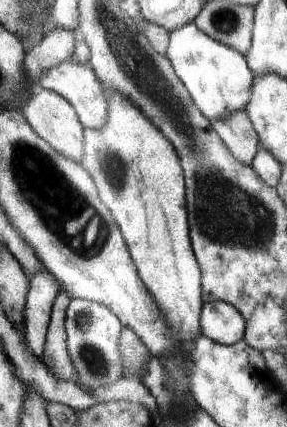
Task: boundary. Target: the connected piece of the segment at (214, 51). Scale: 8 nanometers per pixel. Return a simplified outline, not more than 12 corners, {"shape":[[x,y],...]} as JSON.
{"shape":[[199,31],[169,32],[170,60],[207,120],[249,105],[246,57]]}

